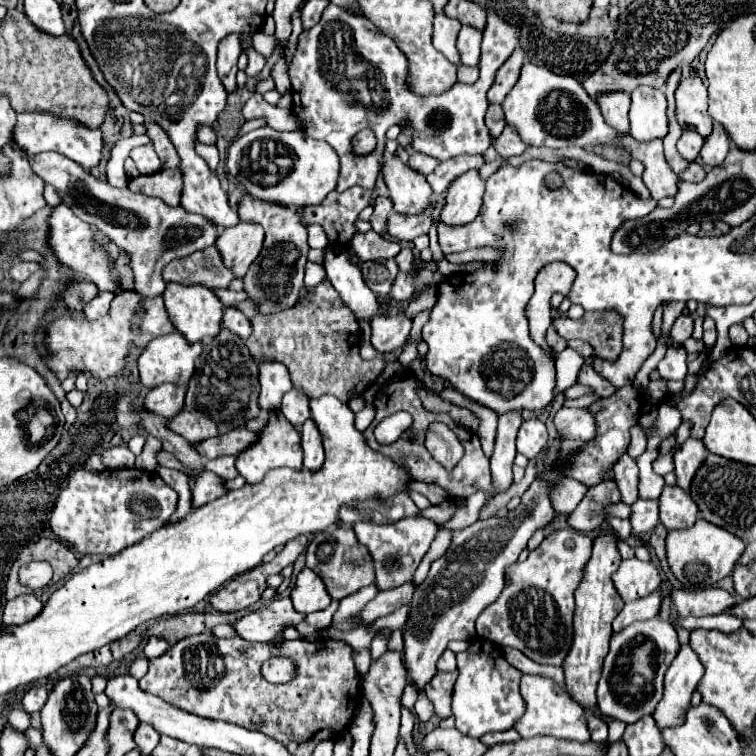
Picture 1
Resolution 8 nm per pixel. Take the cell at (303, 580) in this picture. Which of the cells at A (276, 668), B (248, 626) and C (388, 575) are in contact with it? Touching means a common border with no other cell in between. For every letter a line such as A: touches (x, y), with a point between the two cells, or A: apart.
A: apart
B: touches (295, 607)
C: apart

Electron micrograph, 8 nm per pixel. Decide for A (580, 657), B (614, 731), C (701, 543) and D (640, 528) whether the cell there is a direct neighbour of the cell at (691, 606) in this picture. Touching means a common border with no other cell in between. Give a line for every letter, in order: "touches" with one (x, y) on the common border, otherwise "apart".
A: apart
B: apart
C: touches (698, 589)
D: apart

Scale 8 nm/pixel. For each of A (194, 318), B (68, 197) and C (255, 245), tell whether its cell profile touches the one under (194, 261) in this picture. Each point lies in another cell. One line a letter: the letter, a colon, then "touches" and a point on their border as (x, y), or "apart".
A: touches (191, 283)
B: touches (180, 258)
C: touches (223, 261)

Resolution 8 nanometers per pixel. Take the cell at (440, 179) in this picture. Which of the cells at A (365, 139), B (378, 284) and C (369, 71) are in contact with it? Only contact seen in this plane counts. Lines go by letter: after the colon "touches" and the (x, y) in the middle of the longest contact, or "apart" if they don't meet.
A: apart
B: apart
C: touches (460, 154)

